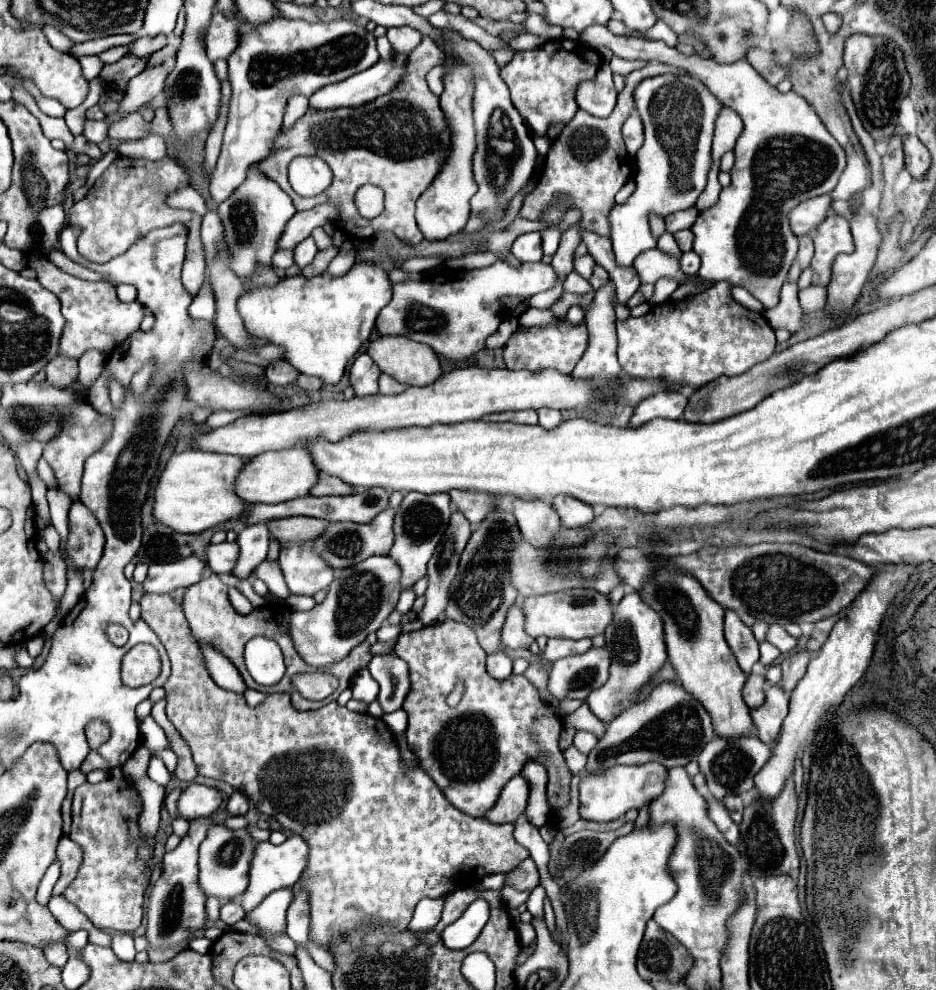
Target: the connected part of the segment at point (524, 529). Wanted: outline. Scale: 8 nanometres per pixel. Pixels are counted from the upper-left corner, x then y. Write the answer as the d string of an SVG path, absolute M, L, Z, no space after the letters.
M514 500L514 516L522 536L536 548L548 548L552 542L550 530L558 530L560 518L552 504L542 500Z

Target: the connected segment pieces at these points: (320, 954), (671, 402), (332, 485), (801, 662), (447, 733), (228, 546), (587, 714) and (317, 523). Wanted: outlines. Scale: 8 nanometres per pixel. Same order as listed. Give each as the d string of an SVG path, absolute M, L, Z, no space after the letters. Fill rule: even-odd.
M308 942L308 952L310 952L310 956L314 958L314 962L320 966L320 968L326 968L326 970L330 970L330 974L334 974L334 970L336 970L336 962L334 962L334 958L332 958L332 954L328 952L328 950L322 950L322 948L318 948L318 946L314 946L312 942Z
M684 392L652 394L652 398L644 398L644 402L640 402L640 406L636 406L630 424L642 426L654 418L678 420L686 408L686 402L688 402L688 396Z
M324 476L316 482L316 486L312 486L310 494L312 496L328 496L328 494L340 494L340 496L346 496L346 494L352 494L352 486L344 484L340 478L334 478L334 476Z
M804 650L804 652L798 652L790 658L786 658L780 666L782 666L782 688L784 690L792 690L796 686L796 682L804 676L806 672L806 666L810 662L810 656L812 652L810 650Z
M444 620L436 626L424 626L416 632L400 634L396 644L396 654L408 664L410 670L410 690L404 698L402 710L408 714L406 740L412 752L416 754L420 766L428 770L432 780L444 792L444 796L462 812L470 816L482 816L498 798L502 786L516 774L520 774L522 766L530 760L546 766L548 772L548 804L552 814L560 808L568 806L570 792L570 770L564 762L564 756L558 748L558 738L562 732L562 722L556 714L550 714L548 706L542 702L536 686L528 682L524 676L510 676L508 680L494 680L486 672L486 654L480 648L476 634L470 626L454 620ZM462 680L466 690L456 708L446 704L446 696L454 688L454 684ZM542 750L550 752L550 758L540 754Z
M222 542L222 544L210 544L206 550L208 566L214 574L232 574L236 566L236 558L240 556L240 548L236 542Z
M586 702L583 703L583 710L581 707L565 718L565 724L576 730L590 731L598 740L602 738L606 729L604 723L591 712Z
M304 516L268 522L272 538L276 538L280 542L286 542L286 540L294 540L294 542L310 540L310 542L314 542L328 526L330 526L330 522L324 522L318 518L304 518Z

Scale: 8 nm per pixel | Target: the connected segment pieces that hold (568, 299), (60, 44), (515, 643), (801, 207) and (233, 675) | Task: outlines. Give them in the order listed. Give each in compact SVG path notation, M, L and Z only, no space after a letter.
M593 292L585 296L576 296L573 294L564 293L561 295L561 298L559 298L555 304L552 305L551 311L558 318L565 317L571 305L588 307L593 301L594 294L595 293Z
M44 26L42 30L44 30L48 42L50 42L56 50L70 52L70 48L72 48L72 40L70 40L70 38L64 38L64 34L62 34L58 28L54 28L54 26Z
M512 606L508 610L508 616L506 616L506 622L502 628L502 642L506 648L530 648L534 638L524 632L522 624L524 624L524 616L522 616L520 608Z
M824 194L824 196L816 196L816 198L810 198L810 200L804 200L800 202L792 212L790 212L790 226L792 226L792 232L802 238L802 236L808 236L812 234L820 222L824 222L824 218L828 216L832 208L832 196Z
M198 642L198 646L200 646L206 670L212 676L212 680L224 690L244 694L246 684L240 678L240 672L236 670L236 666L232 666L232 662L228 662L228 658L220 654L220 650L212 650L212 646L204 646L202 642Z

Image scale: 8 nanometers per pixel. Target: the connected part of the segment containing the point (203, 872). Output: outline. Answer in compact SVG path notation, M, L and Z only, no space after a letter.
M210 826L206 840L200 846L200 886L206 896L216 896L220 900L232 900L248 888L248 862L252 860L252 850L256 840L252 834L242 830L226 830L224 826Z

